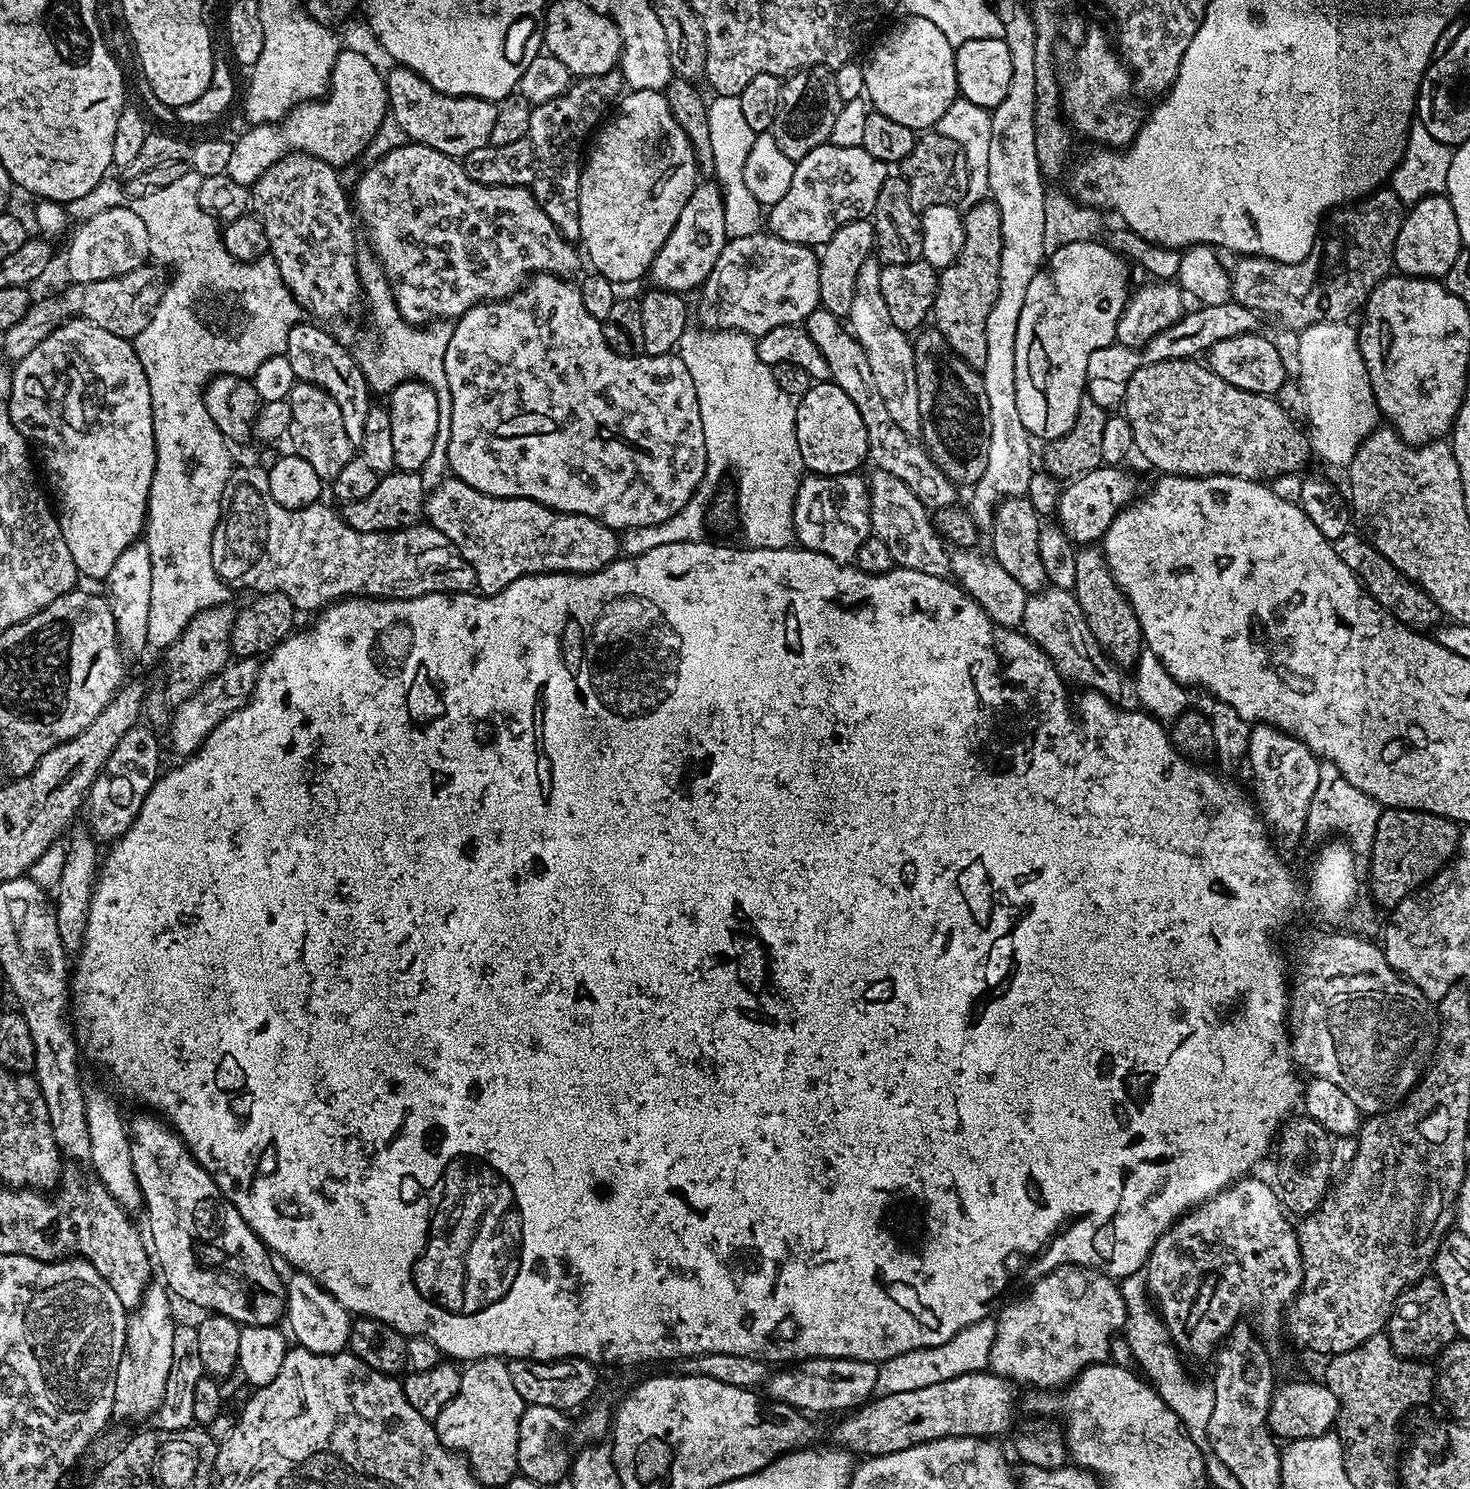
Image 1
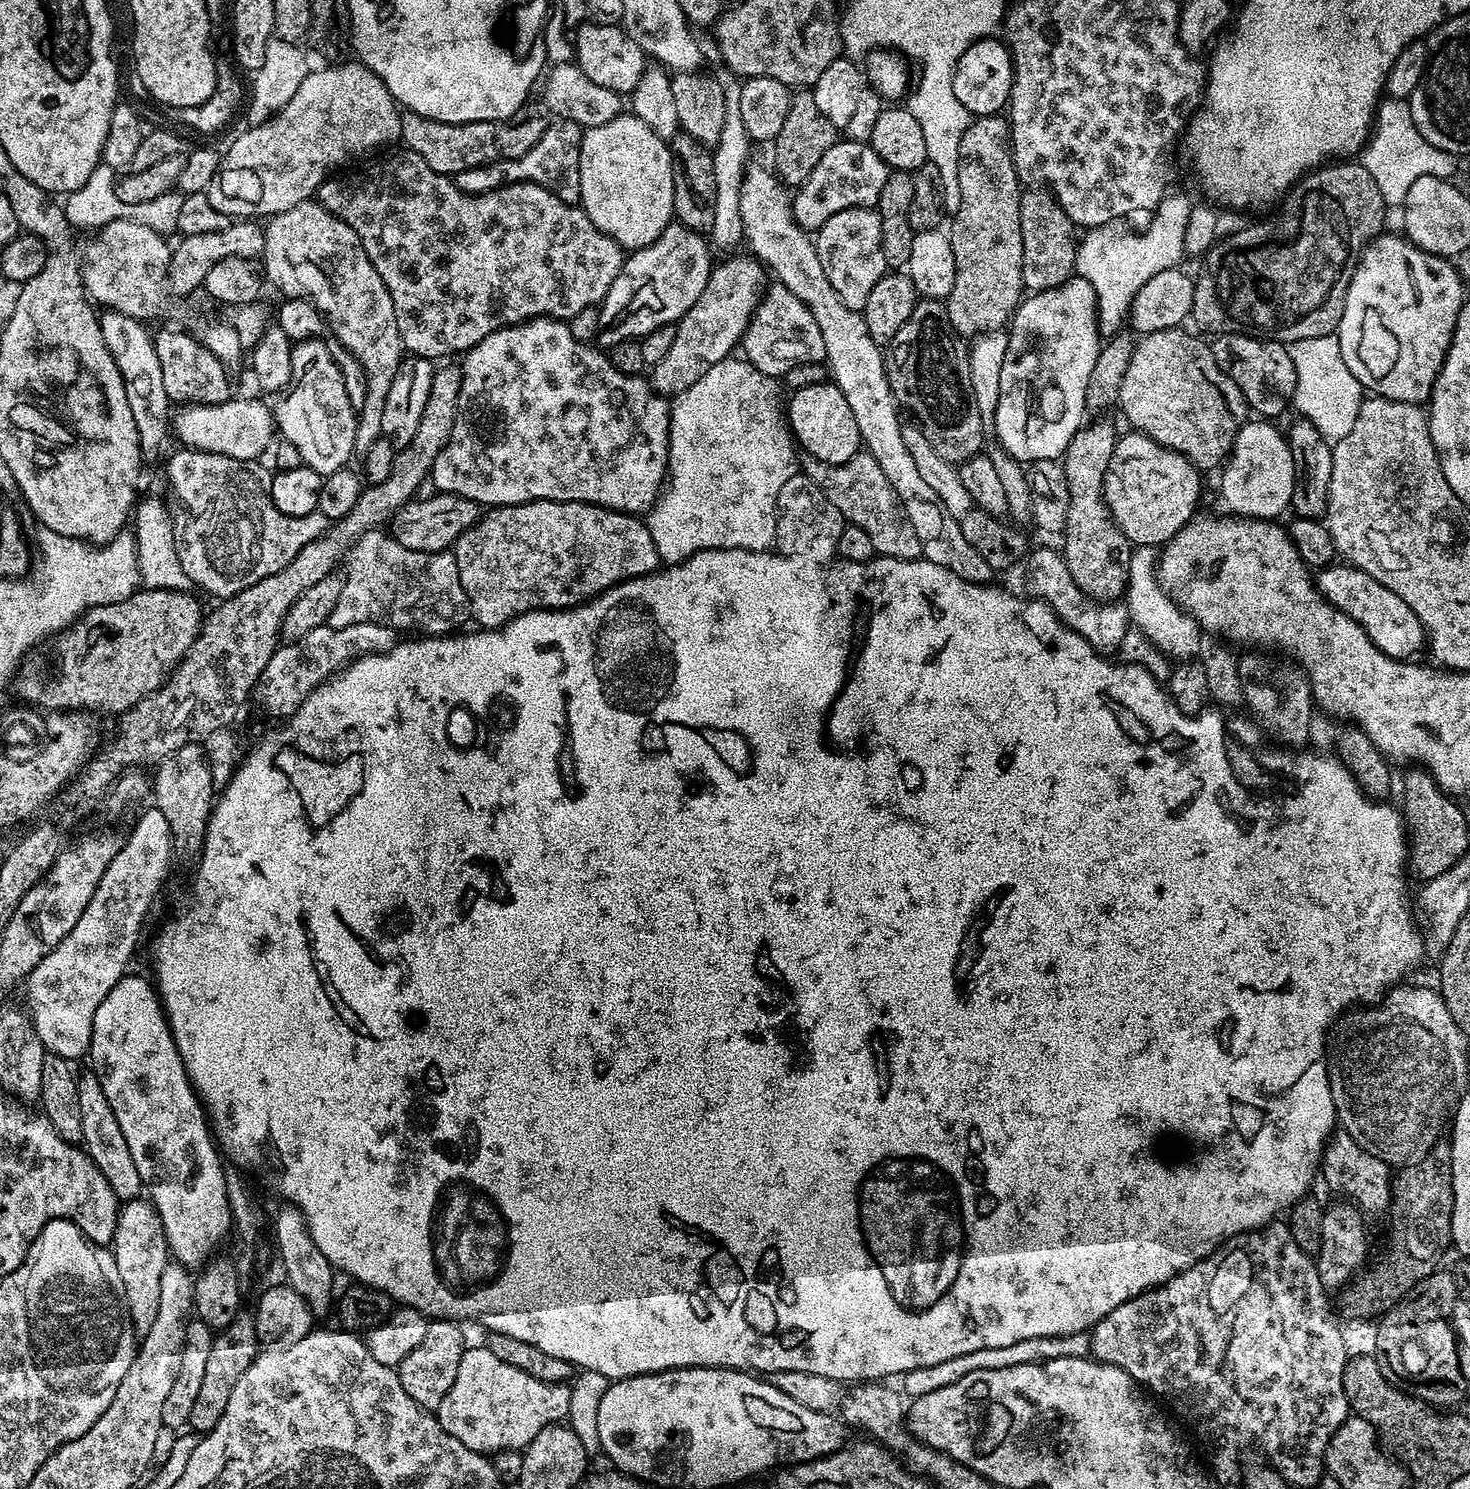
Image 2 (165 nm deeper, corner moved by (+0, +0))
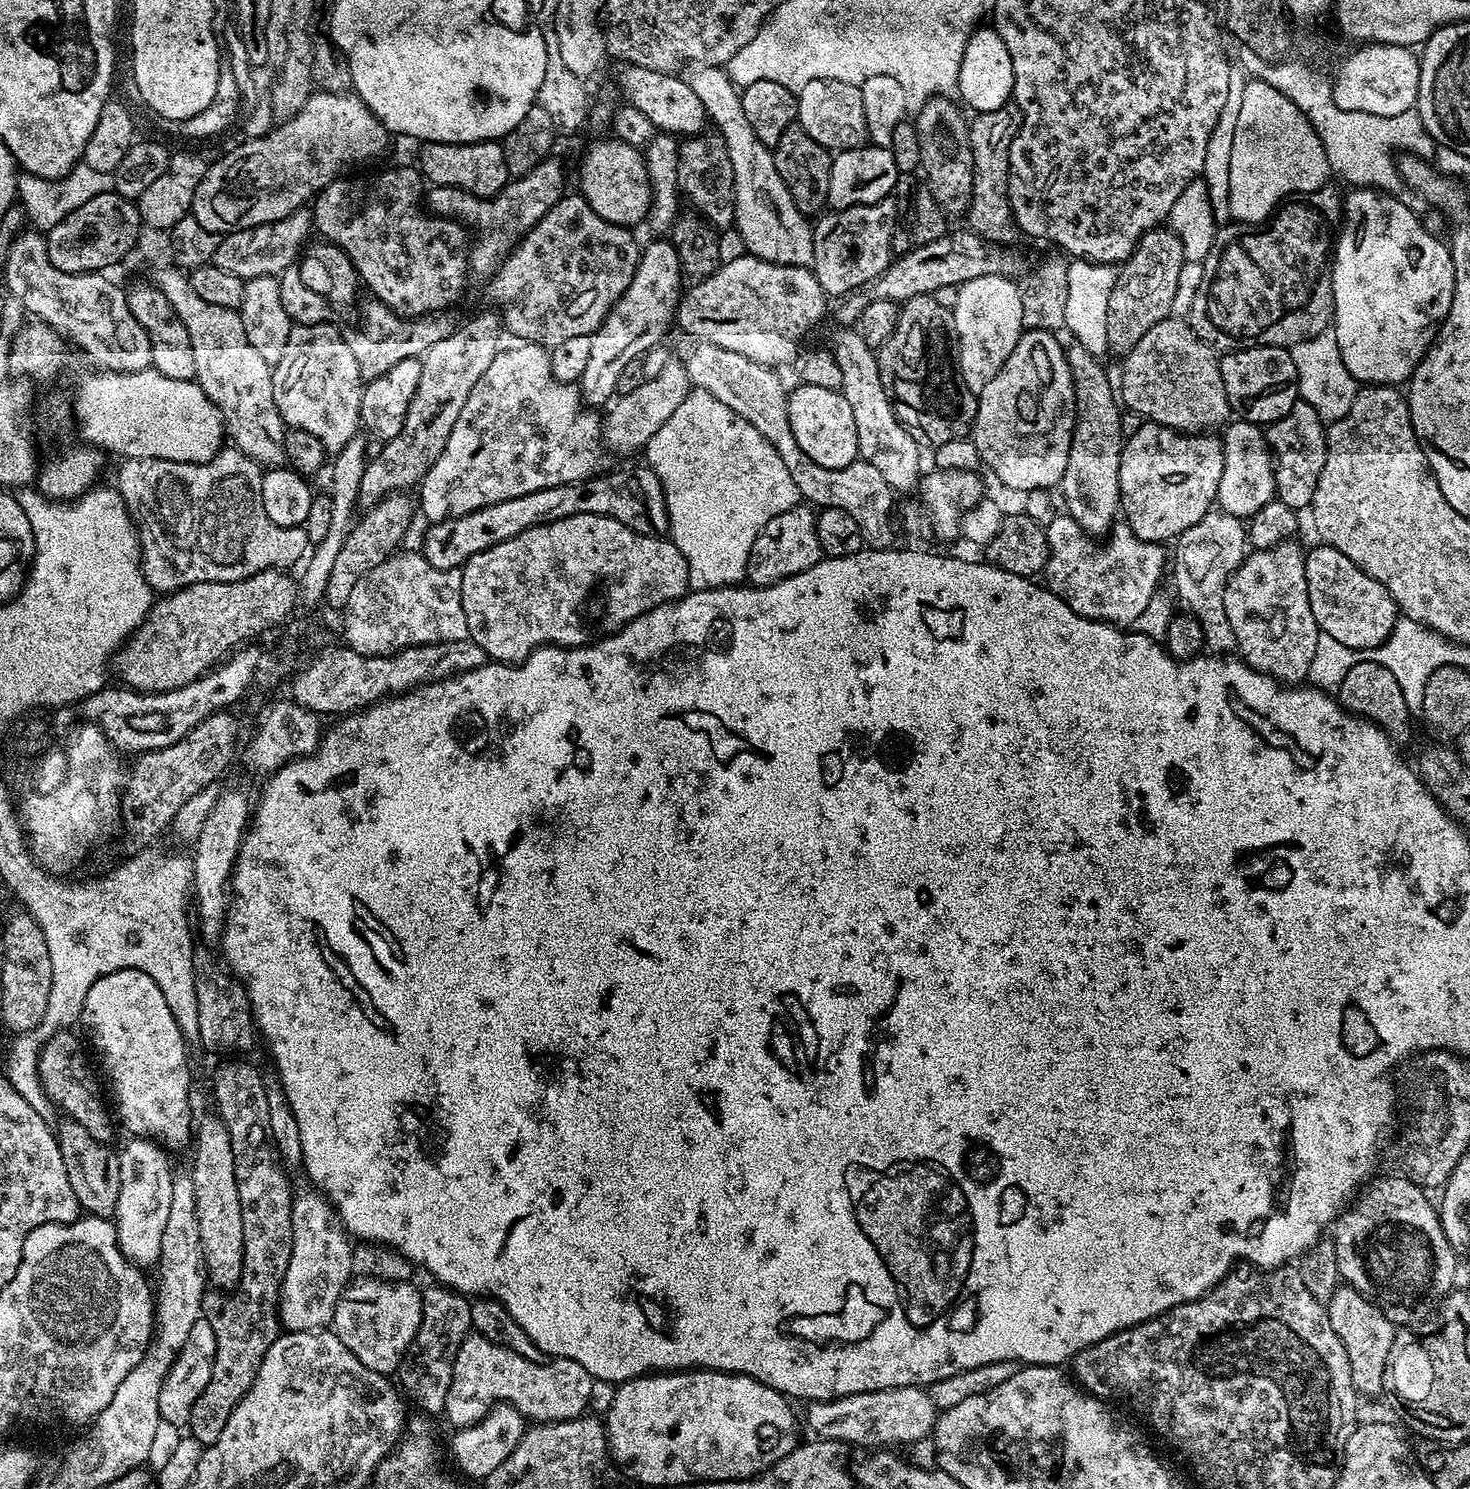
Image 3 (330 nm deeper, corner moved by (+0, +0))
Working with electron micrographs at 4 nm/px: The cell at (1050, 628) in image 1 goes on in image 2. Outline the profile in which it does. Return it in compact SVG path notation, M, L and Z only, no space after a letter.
M1033 547L1027 553L1026 565L1028 573L1024 580L1028 583L1029 597L1041 600L1065 626L1072 632L1077 632L1090 646L1101 654L1115 653L1123 638L1125 638L1130 623L1127 606L1124 602L1100 603L1092 600L1075 585L1067 570L1066 562L1059 551L1052 548Z

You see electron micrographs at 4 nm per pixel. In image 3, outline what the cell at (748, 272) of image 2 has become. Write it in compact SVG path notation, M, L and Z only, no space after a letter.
M672 358L669 364L663 367L662 372L656 378L650 378L638 387L638 390L619 397L611 405L612 417L607 417L602 435L609 445L612 444L620 452L628 452L631 448L643 449L662 430L666 418L682 406L682 402L688 397L692 388L690 378L686 374L686 366L679 359Z

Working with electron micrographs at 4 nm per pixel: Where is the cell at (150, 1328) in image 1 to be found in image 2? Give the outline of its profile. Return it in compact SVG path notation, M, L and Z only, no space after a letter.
M147 1199L130 1200L121 1207L114 1255L118 1262L118 1275L122 1278L128 1313L132 1315L132 1326L137 1333L148 1332L150 1326L154 1326L158 1304L162 1302L162 1272L170 1262L170 1253L166 1234L162 1230L162 1218Z

